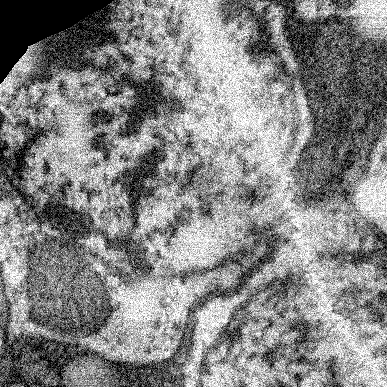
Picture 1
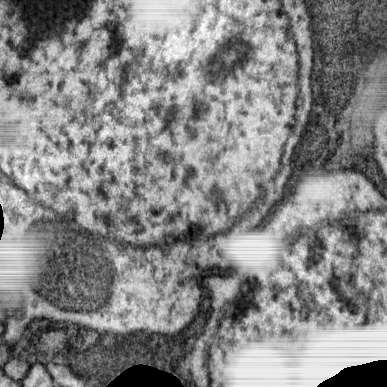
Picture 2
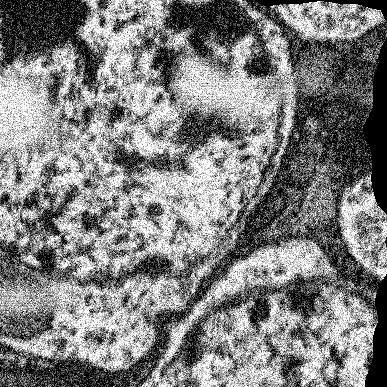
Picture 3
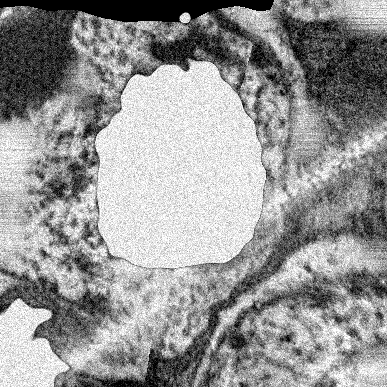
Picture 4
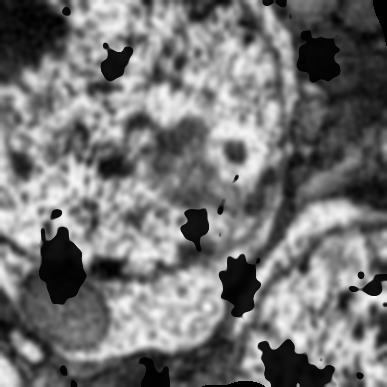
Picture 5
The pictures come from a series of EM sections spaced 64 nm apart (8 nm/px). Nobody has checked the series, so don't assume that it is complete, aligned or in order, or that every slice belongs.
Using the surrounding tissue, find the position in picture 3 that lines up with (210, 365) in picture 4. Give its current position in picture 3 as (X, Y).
(163, 383)

